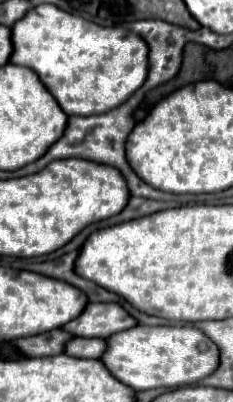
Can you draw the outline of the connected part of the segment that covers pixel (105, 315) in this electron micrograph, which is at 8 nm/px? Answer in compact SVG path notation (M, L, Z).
M88 304L86 310L72 322L64 326L64 330L86 336L86 338L108 338L116 332L134 328L138 322L132 318L120 304Z

